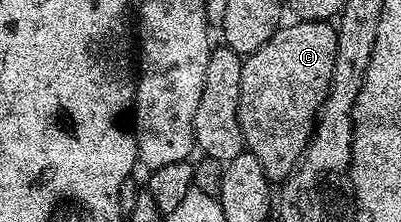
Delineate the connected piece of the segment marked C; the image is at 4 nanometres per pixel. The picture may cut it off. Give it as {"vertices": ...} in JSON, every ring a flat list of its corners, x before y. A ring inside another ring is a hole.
{"vertices":[[298,19,297,24,286,23,276,34,267,38,259,50,244,57,241,62,243,82,239,90,239,126,245,139,245,147,263,166,265,176,271,182,284,182,305,153,309,139,313,137,313,126,317,122,317,111,329,93,331,70,335,66,337,29,327,20]]}

